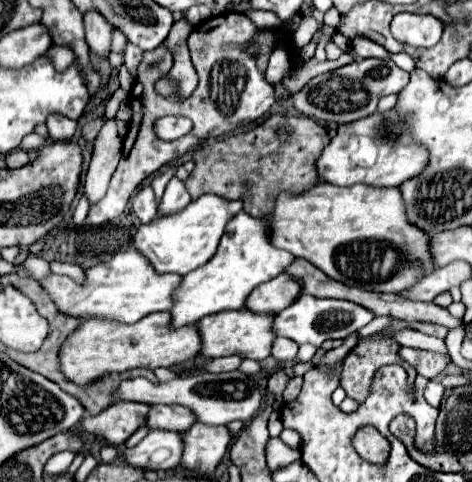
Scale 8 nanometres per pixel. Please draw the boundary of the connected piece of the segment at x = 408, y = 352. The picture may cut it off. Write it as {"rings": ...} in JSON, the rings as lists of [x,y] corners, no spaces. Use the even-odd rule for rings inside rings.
{"rings":[[[400,348],[400,356],[412,364],[420,376],[432,380],[436,376],[440,376],[446,368],[446,358],[440,354],[432,354],[432,352],[424,352],[424,350],[414,350],[414,348]]]}

